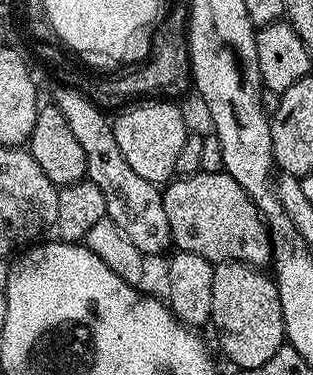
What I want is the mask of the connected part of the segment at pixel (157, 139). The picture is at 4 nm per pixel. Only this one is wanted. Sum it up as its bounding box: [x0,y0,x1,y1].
[113,97,189,184]

